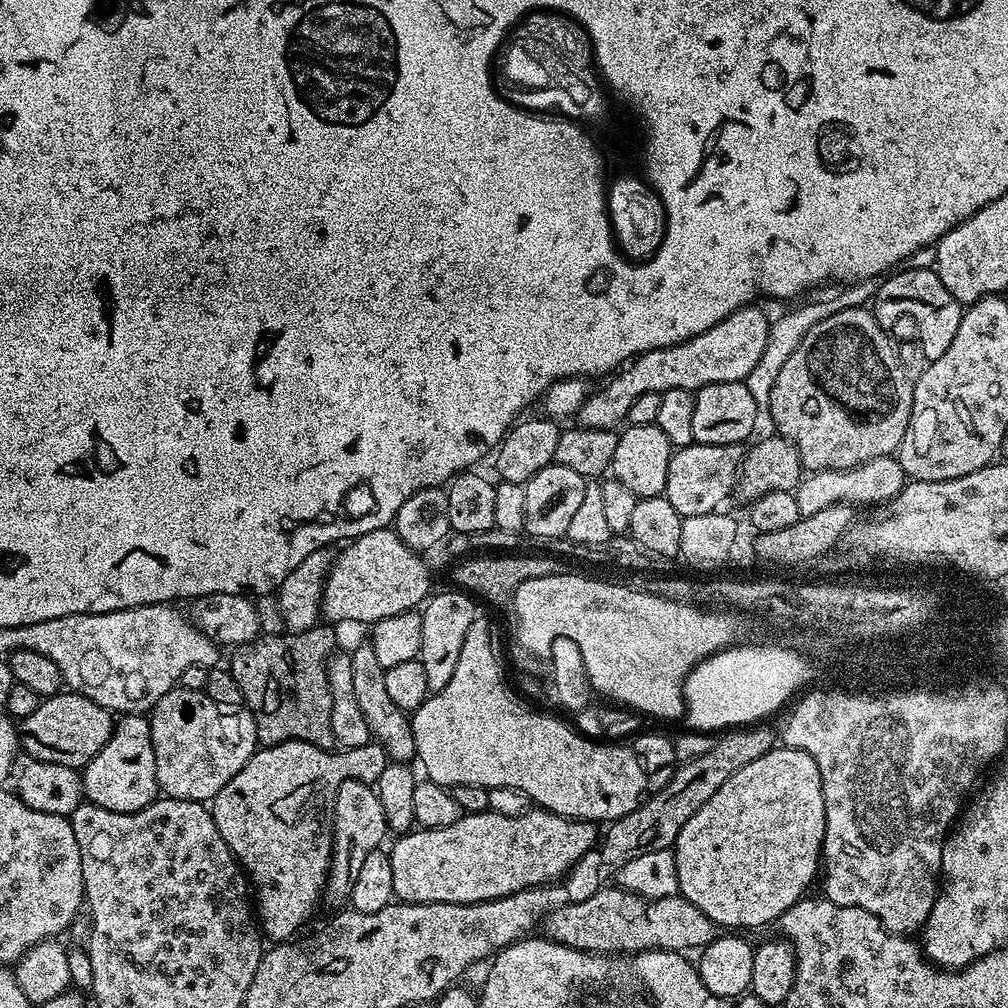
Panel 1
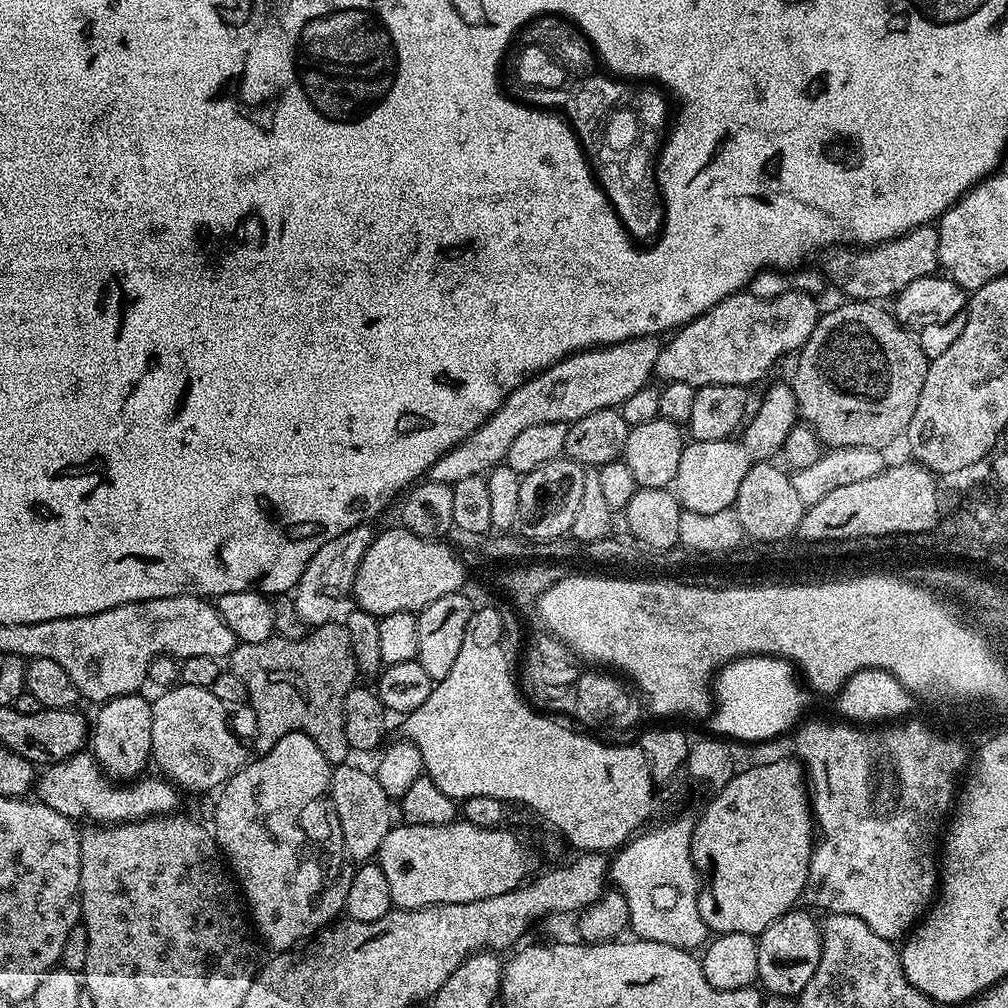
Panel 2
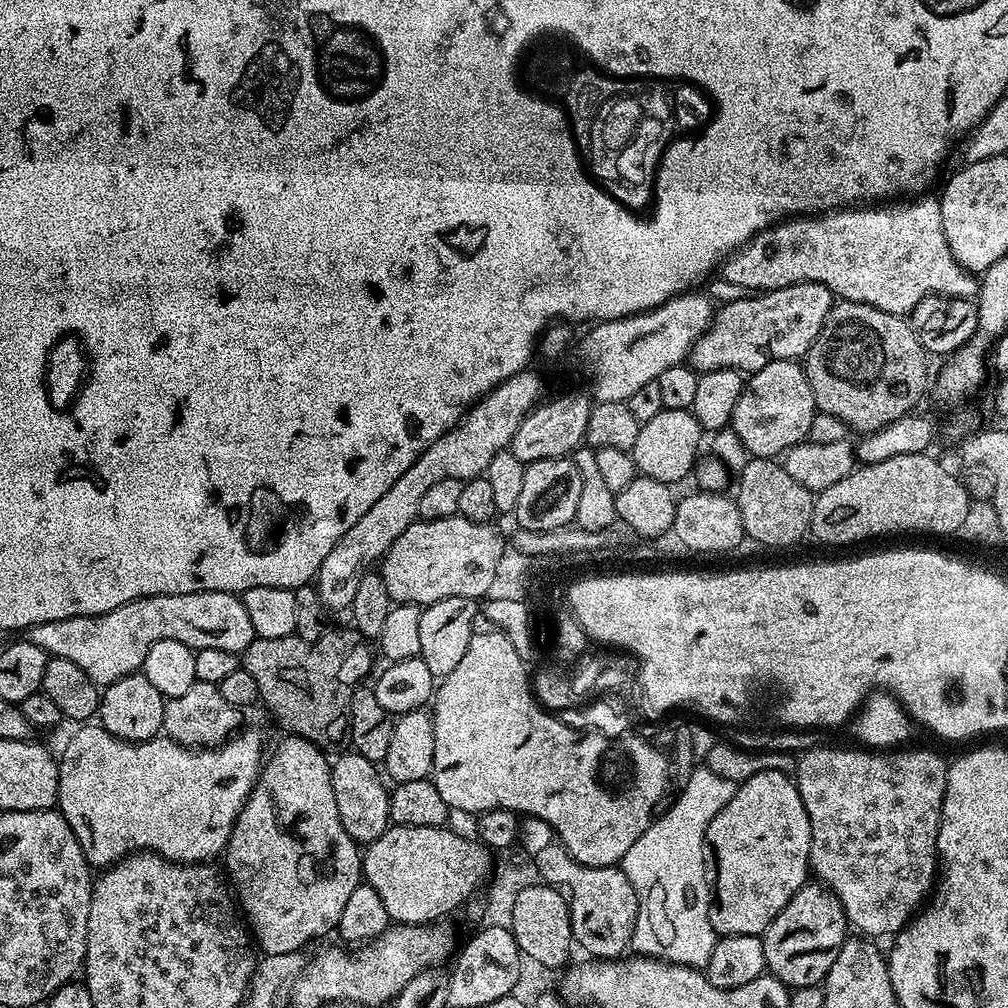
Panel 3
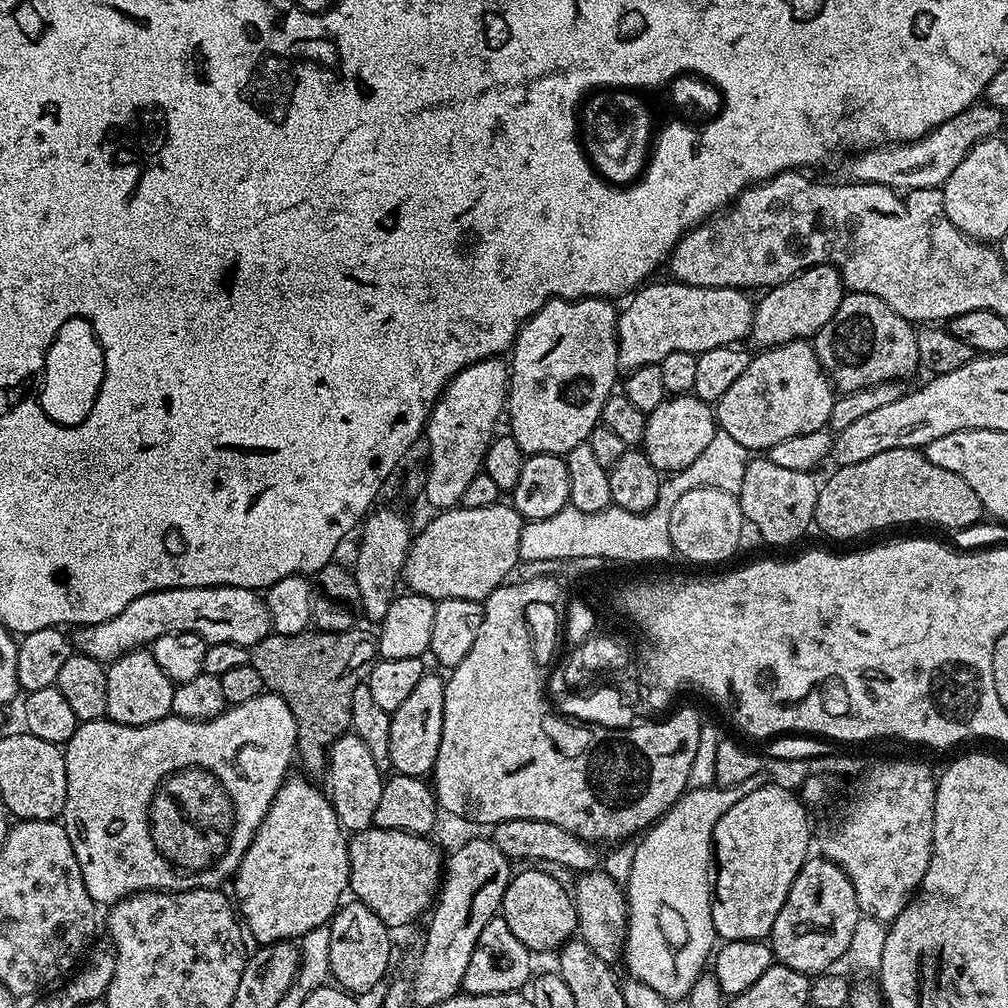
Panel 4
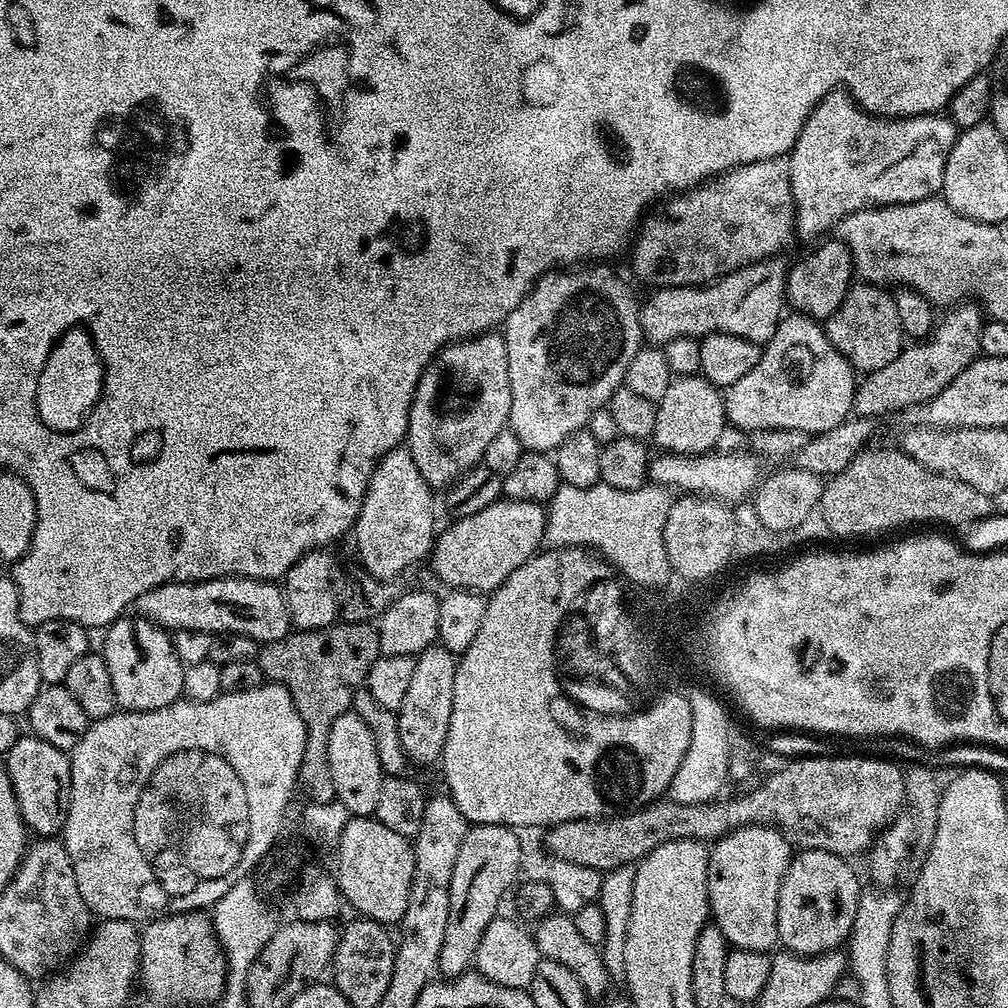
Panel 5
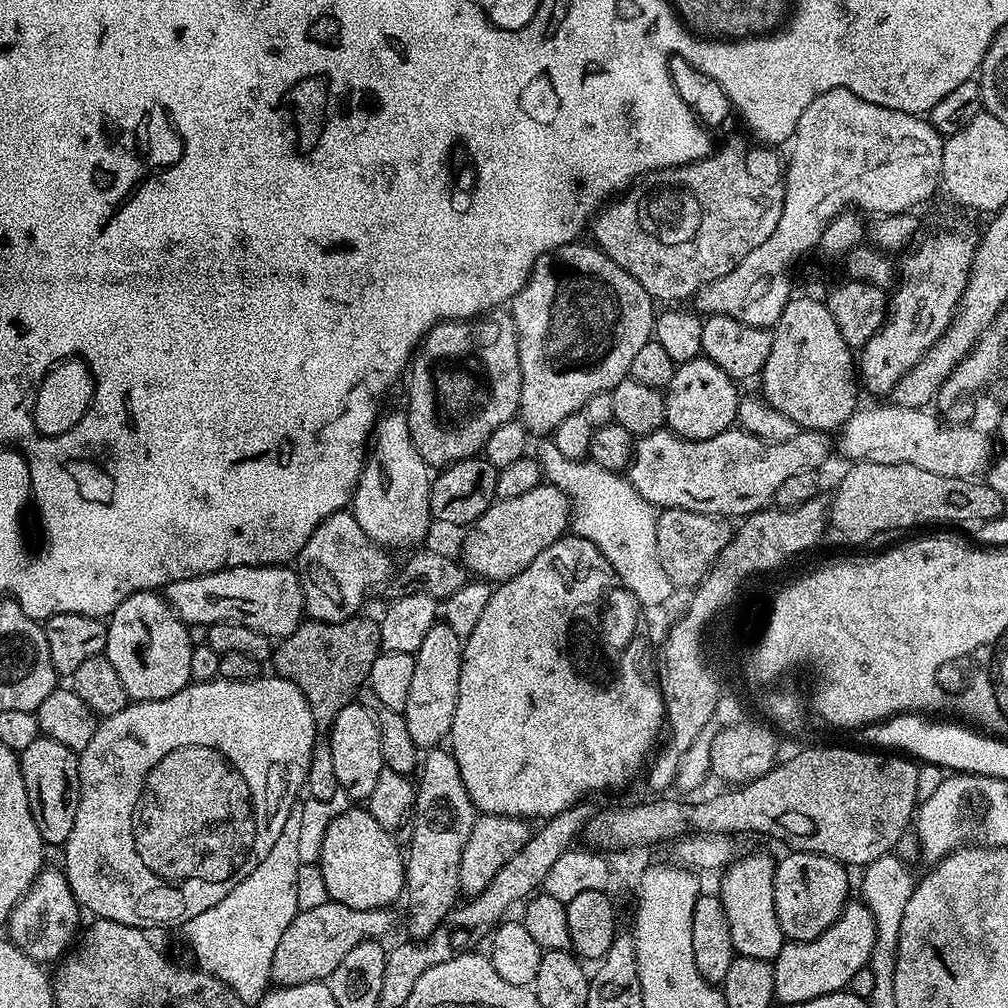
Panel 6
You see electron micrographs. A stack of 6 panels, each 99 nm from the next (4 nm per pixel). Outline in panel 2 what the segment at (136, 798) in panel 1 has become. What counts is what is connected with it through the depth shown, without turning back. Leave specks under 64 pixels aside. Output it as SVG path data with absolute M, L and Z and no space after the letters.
M131 692L125 696L119 696L113 700L105 700L99 705L96 712L96 720L90 724L90 751L104 773L111 776L117 782L131 782L145 771L143 770L152 760L152 739L150 738L150 726L152 725L152 700L144 697L144 694Z

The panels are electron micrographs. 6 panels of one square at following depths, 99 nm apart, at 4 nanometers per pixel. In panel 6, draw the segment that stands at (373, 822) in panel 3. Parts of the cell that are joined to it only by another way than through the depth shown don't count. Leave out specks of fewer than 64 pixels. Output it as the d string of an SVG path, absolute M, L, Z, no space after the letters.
M359 702L342 706L342 710L338 710L331 722L330 731L332 733L328 736L328 756L332 759L330 770L338 788L345 791L352 802L367 801L378 782L378 774L382 774L385 767L378 726L370 710L363 708Z

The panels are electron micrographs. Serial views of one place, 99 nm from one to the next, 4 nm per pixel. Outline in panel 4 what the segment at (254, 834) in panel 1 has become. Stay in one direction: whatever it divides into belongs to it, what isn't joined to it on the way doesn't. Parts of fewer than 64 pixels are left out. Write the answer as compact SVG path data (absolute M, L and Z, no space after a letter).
M292 776L285 779L232 880L239 913L251 939L253 936L255 943L260 946L282 940L298 940L310 930L325 927L341 905L344 892L346 894L349 889L347 833L338 822L331 799L310 784L312 782L309 779L302 778Z

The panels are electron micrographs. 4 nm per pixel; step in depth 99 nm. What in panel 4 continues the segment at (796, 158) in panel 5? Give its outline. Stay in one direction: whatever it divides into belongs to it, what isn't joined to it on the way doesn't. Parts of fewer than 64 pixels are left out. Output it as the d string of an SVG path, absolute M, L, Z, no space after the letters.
M987 102L972 104L962 114L954 114L942 126L930 130L920 140L891 146L877 146L865 151L848 172L853 181L861 184L881 184L887 188L907 190L910 188L940 188L950 178L954 166L966 158L968 151L978 142L997 135L1004 124L1005 113Z

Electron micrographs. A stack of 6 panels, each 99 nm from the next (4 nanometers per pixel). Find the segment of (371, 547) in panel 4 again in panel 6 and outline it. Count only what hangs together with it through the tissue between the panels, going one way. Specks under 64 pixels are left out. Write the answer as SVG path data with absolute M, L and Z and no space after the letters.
M403 411L381 415L366 452L364 469L352 494L350 511L374 543L385 549L408 548L416 544L434 524L430 510L432 480L429 465L418 454L410 438L408 417Z

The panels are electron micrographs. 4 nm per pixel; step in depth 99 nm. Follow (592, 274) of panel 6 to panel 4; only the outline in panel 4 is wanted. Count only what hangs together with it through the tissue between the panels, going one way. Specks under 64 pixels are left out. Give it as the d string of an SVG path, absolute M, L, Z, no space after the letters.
M588 296L585 300L547 300L541 308L528 317L526 323L520 327L519 334L513 342L510 349L510 371L508 374L508 398L506 401L506 424L510 427L510 435L514 438L514 442L518 442L518 446L528 456L537 456L538 454L554 454L555 456L564 456L570 450L574 450L574 446L585 443L588 435L597 428L601 423L600 415L602 414L602 406L606 406L606 402L614 394L615 386L618 384L618 376L616 380L616 372L621 371L620 367L620 343L616 341L616 321L618 319L618 308L615 308L613 301L608 298L598 296Z

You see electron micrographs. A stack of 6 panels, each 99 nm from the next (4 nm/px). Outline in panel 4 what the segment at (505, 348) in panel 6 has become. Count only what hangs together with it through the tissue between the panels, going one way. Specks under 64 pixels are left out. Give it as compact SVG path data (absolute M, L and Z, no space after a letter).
M503 359L480 360L464 368L453 380L444 387L444 391L436 399L432 412L428 415L428 422L424 425L423 439L428 440L428 448L432 453L428 456L428 468L424 472L423 499L428 499L432 510L443 510L457 507L466 491L467 484L482 470L484 455L488 444L497 431L496 423L501 423L506 412L508 398L508 374L510 368Z

